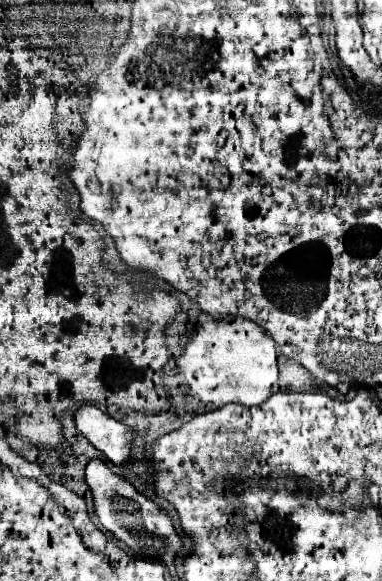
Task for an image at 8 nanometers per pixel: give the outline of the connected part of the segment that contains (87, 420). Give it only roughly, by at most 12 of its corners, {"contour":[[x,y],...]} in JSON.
{"contour":[[97,407],[75,413],[77,429],[111,463],[131,459],[135,431]]}

